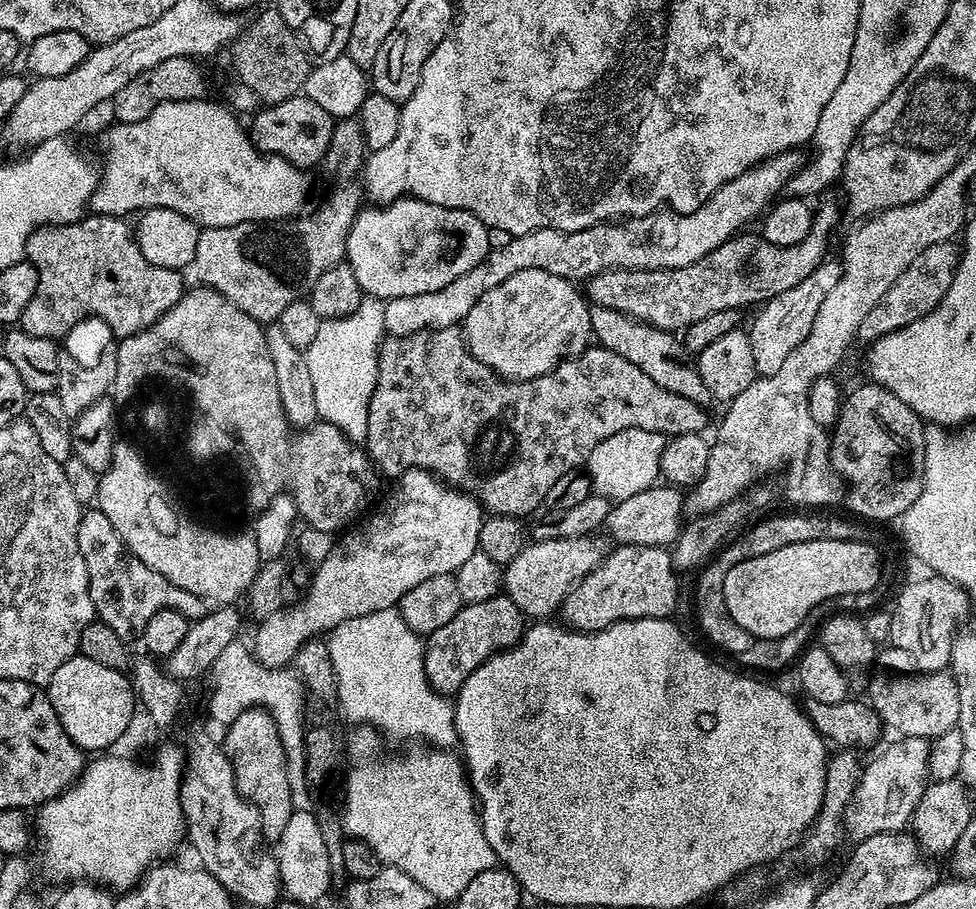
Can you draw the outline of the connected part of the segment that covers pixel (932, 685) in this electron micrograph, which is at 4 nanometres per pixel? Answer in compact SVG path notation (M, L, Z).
M888 646L878 656L878 667L871 673L869 692L872 708L881 721L903 736L935 738L946 734L958 722L958 686L947 671L921 672L902 650Z

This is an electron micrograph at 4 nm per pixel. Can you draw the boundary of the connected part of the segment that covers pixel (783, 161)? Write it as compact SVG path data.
M800 150L783 152L777 156L771 156L769 160L763 160L760 164L755 164L750 170L738 174L738 178L726 182L708 201L702 206L698 206L698 210L693 212L657 210L647 212L645 216L624 218L619 222L595 224L586 230L567 232L566 230L543 228L542 230L534 230L530 234L513 236L508 245L489 250L486 258L482 258L482 262L478 262L478 266L474 266L474 270L466 270L466 274L462 274L462 278L454 278L454 282L442 286L442 290L434 290L430 294L403 296L387 301L384 305L386 310L384 331L391 336L409 336L410 334L427 332L429 328L453 328L467 318L474 304L484 294L493 290L494 286L501 285L502 282L506 281L506 278L521 273L522 270L542 270L547 274L554 274L571 282L579 282L578 280L586 282L594 274L604 272L607 268L662 270L663 268L690 266L694 262L698 262L698 258L706 258L706 254L718 250L718 246L731 240L743 229L740 228L743 224L748 224L751 220L759 221L769 205L787 189L790 178L794 178L794 174L804 167L806 163L804 154Z

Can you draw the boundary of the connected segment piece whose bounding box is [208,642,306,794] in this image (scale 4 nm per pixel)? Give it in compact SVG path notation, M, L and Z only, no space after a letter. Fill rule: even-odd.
M234 642L222 650L221 659L229 660L228 664L220 662L215 665L216 685L213 686L212 697L208 700L208 712L220 723L220 726L227 726L234 718L238 718L238 714L242 714L248 708L267 710L278 726L278 734L282 738L284 752L288 755L288 777L292 783L293 793L300 794L300 791L306 788L304 771L306 689L304 683L295 671L287 667L264 667L253 658L253 655L251 658L247 648L242 644L242 642Z

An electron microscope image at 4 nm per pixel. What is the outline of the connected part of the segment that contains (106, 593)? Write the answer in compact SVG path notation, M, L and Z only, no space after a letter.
M95 506L89 507L78 522L78 550L82 554L82 562L86 562L90 602L94 602L94 610L98 619L106 626L110 626L110 630L114 630L118 638L128 642L131 641L132 631L136 631L136 634L143 633L146 622L150 622L150 618L154 618L154 614L158 614L158 610L163 608L178 610L178 614L182 614L189 622L201 620L204 617L205 600L198 594L190 594L190 590L182 590L182 586L174 586L174 582L162 578L158 570L150 570L146 562L142 562L135 554L128 551L122 538L118 538L114 526L110 526L110 518L106 518L106 514L102 514Z

